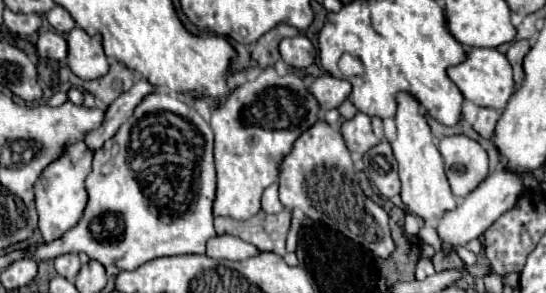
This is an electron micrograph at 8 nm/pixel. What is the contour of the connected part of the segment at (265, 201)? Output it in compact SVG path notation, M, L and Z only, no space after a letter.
M273 183L271 187L265 189L263 193L263 199L261 199L261 209L265 213L279 213L283 209L279 197L277 197L277 183Z

